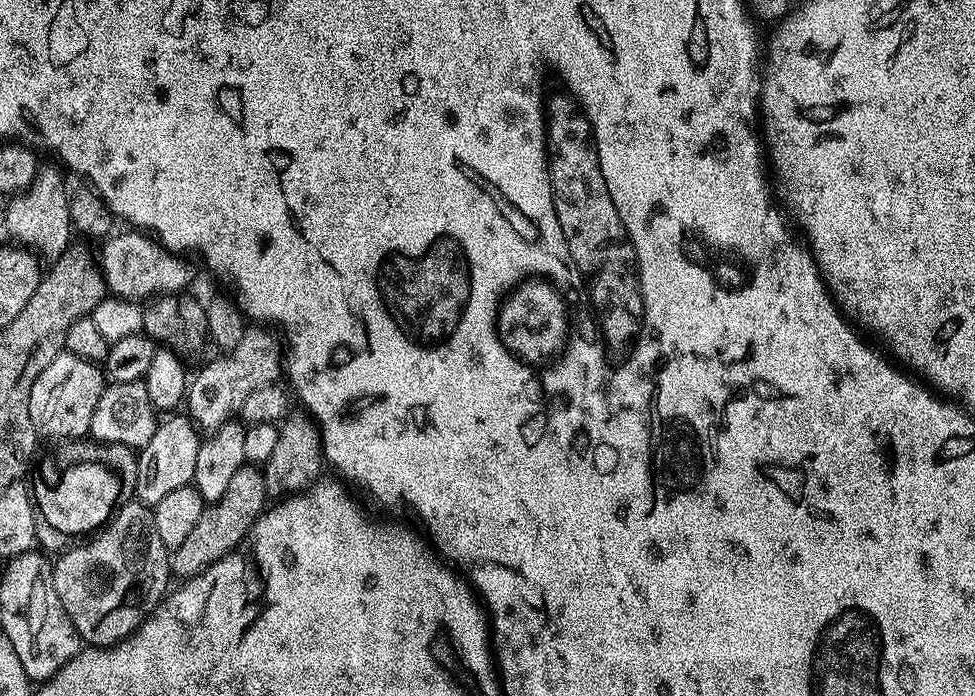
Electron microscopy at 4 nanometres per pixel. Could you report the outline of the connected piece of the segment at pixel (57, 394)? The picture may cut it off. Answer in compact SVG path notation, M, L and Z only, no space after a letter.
M71 354L57 356L51 364L44 367L40 377L32 383L28 405L30 406L33 417L37 421L48 420L59 410L60 404L73 404L72 412L66 413L61 418L60 424L72 435L69 437L87 437L89 435L88 427L90 426L92 410L95 408L102 391L100 376L102 377L101 369L95 363L82 360L79 356Z

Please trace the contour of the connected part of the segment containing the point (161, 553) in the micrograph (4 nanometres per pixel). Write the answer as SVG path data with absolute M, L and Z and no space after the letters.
M135 498L129 500L129 504L124 502L117 507L112 519L95 535L77 543L80 544L77 548L62 553L50 568L50 583L58 594L58 602L62 602L62 610L66 610L77 637L81 641L88 640L84 642L92 646L117 644L135 632L170 588L170 549L162 542L162 538L158 538L158 526L154 526L152 508Z

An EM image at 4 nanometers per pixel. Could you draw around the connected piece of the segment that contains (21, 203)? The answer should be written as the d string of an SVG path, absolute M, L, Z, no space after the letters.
M37 167L28 188L13 195L8 200L10 201L8 209L2 212L9 237L17 245L31 250L37 257L45 256L48 262L54 262L64 251L67 251L70 246L68 239L74 236L68 205L69 189L66 184L64 188L64 180L60 177L61 169L56 168Z

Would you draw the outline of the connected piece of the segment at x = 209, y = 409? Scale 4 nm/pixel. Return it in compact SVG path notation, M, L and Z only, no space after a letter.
M249 327L235 349L221 355L221 360L212 360L209 364L202 365L200 373L193 380L191 377L186 388L186 412L192 423L201 429L219 429L231 417L228 415L239 409L250 391L267 381L272 376L271 372L276 372L279 368L281 371L282 348L278 340L277 344L270 333Z

